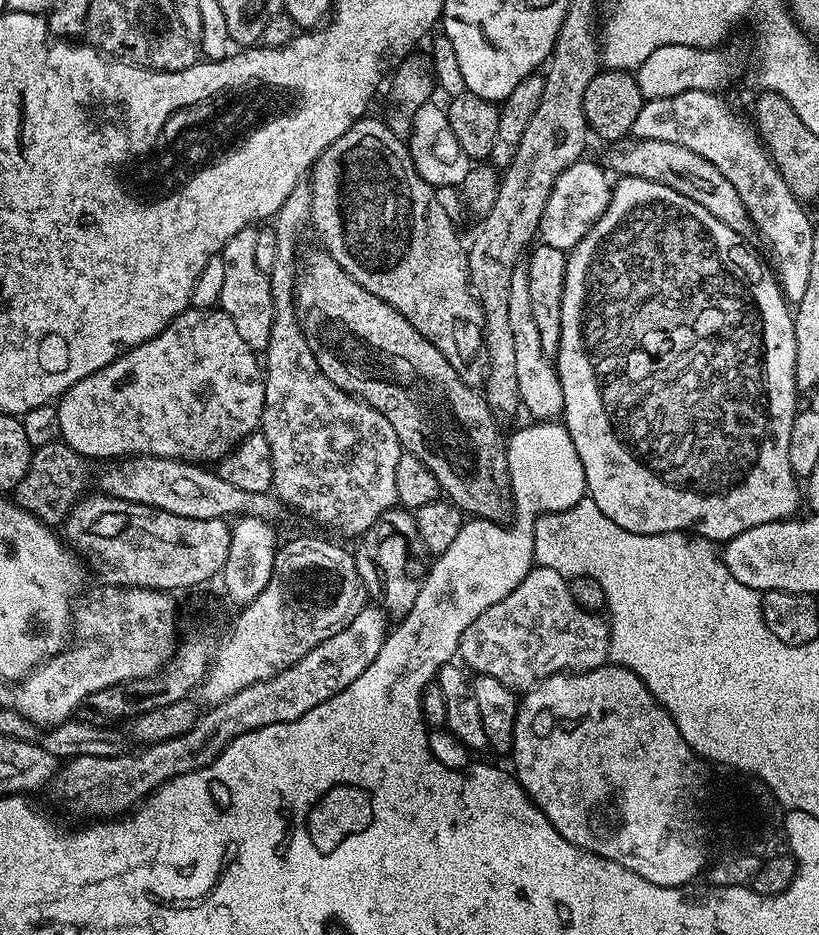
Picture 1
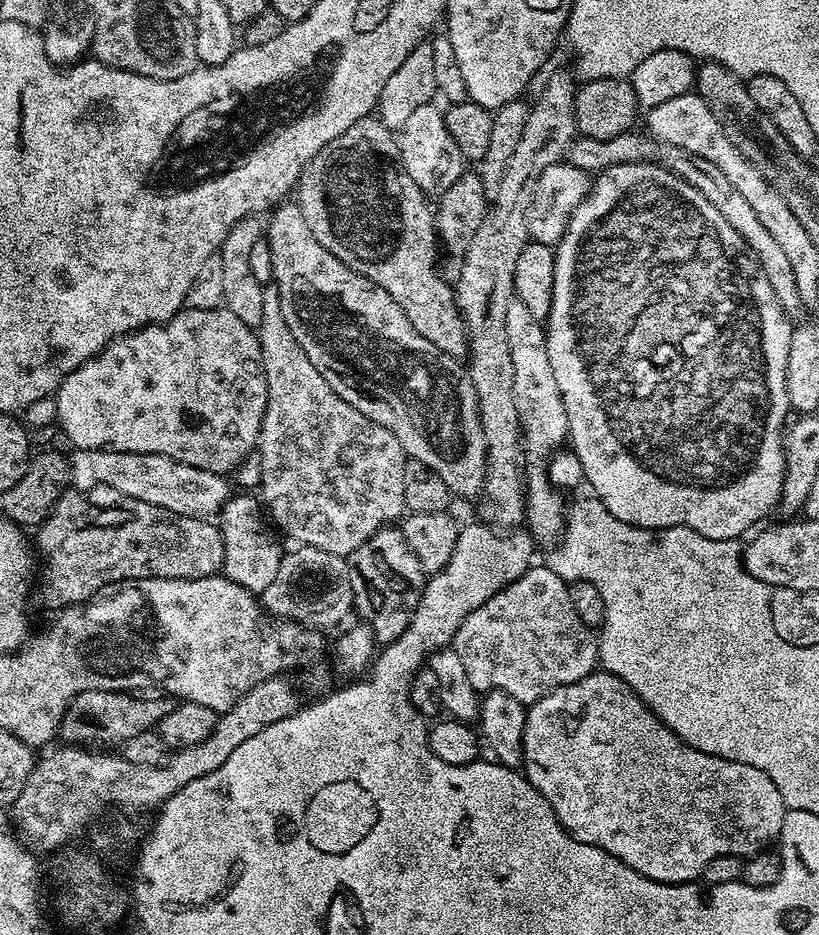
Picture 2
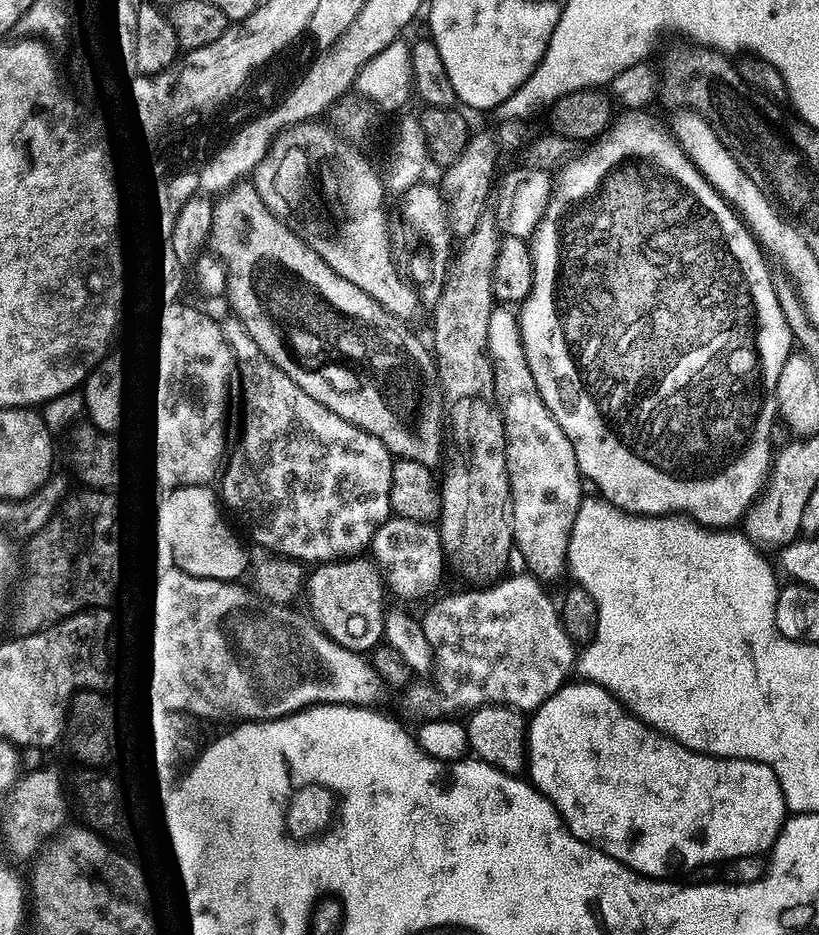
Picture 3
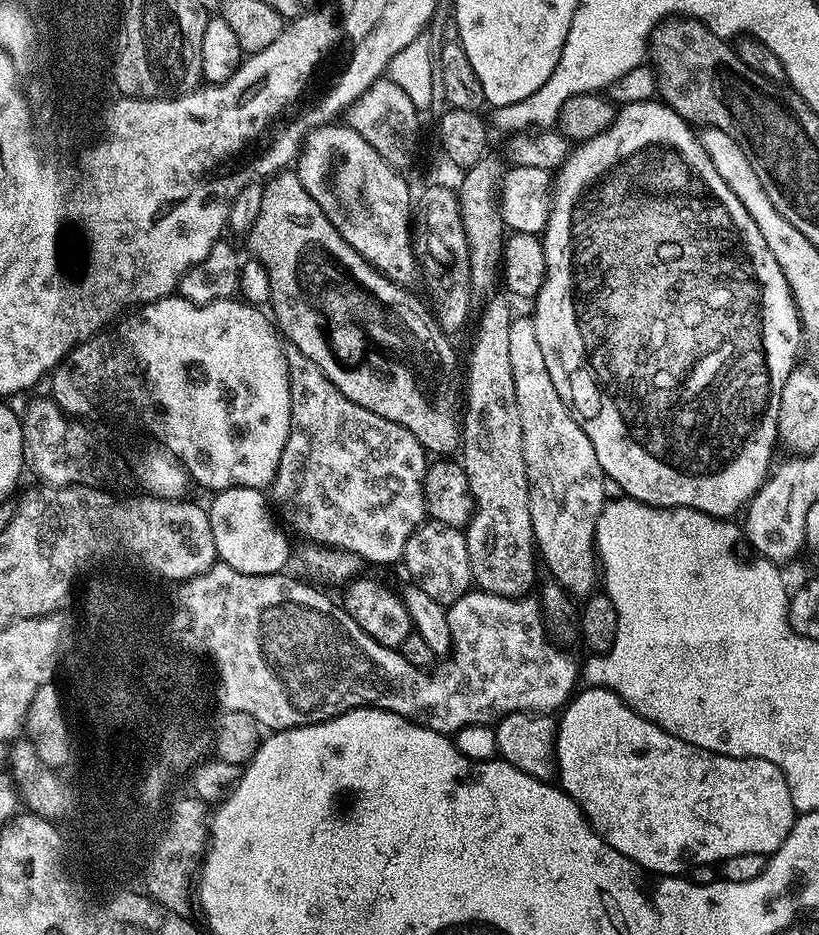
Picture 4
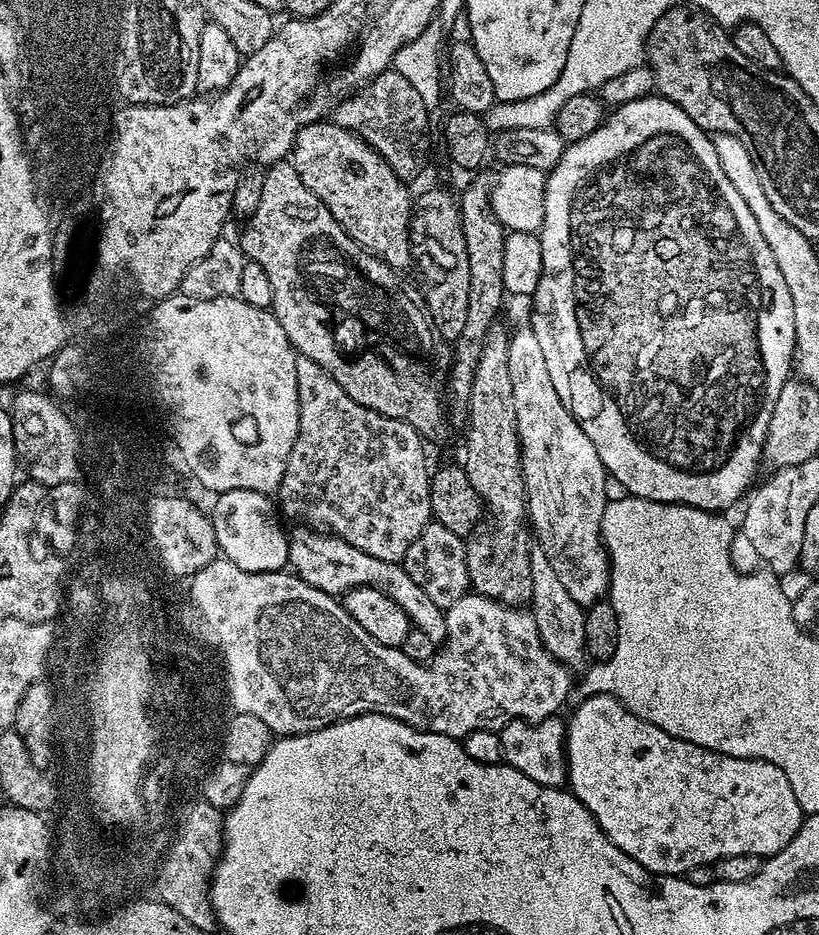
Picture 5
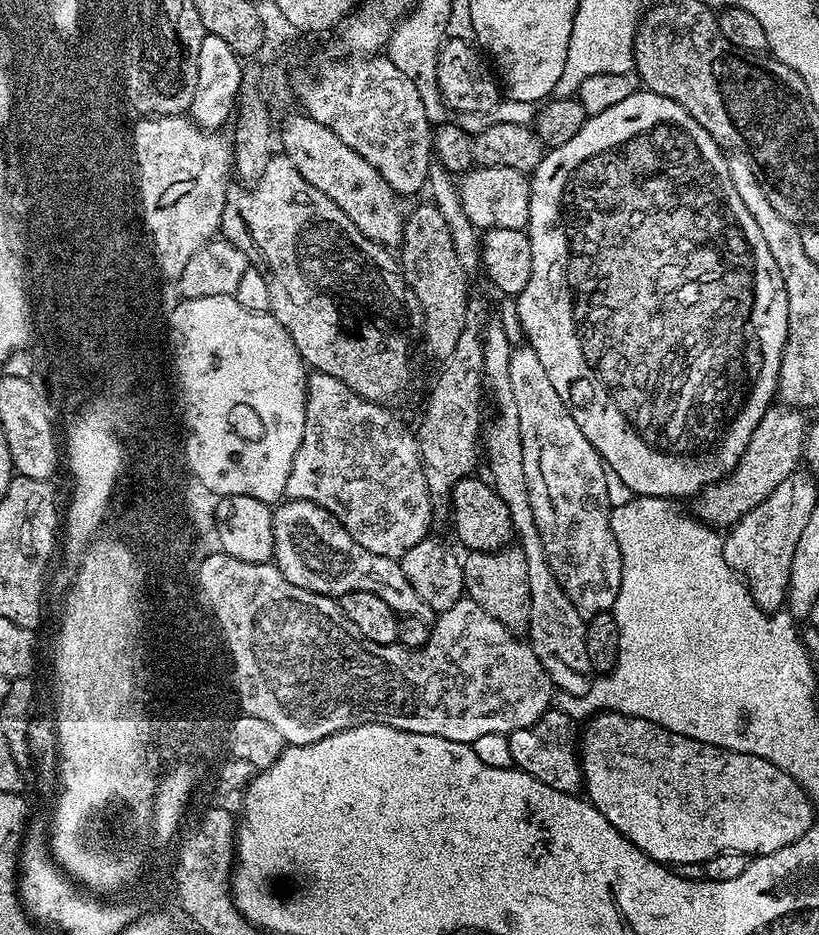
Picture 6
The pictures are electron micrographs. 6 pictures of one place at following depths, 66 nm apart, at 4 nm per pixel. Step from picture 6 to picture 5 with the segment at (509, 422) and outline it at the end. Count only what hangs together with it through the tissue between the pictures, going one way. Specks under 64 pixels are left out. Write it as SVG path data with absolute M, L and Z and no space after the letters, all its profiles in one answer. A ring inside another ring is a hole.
M535 542L529 543L530 550L530 586L532 587L532 599L530 611L534 622L538 626L538 634L542 646L560 664L569 670L583 669L586 661L585 653L585 609L574 598L570 598L566 586L558 578L554 566L550 566L550 558L546 558L546 550ZM584 664L584 665L583 665Z

